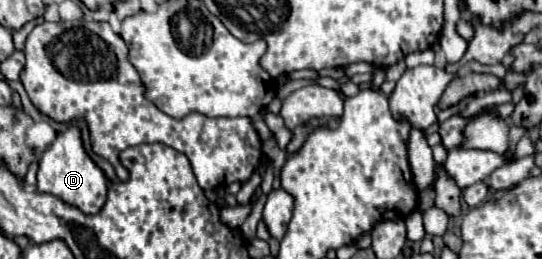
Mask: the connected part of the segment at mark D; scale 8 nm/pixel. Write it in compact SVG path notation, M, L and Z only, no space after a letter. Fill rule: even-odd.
M69 126L65 132L59 132L55 140L47 146L47 150L41 154L37 184L39 192L59 196L63 202L77 206L85 214L97 214L107 198L107 178L103 170L85 152L81 130L77 126Z

